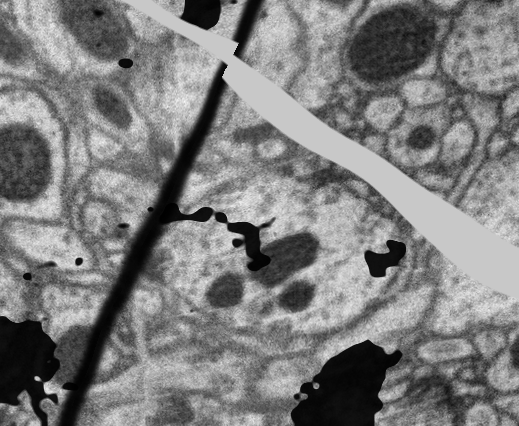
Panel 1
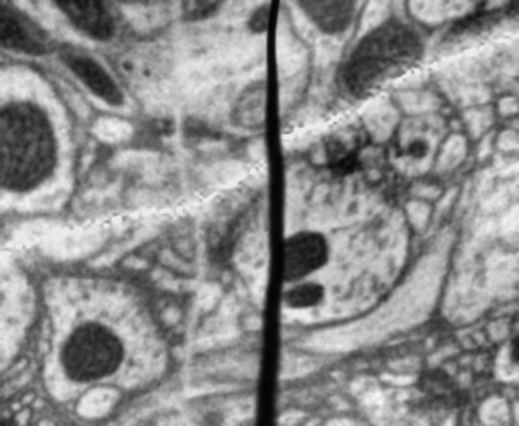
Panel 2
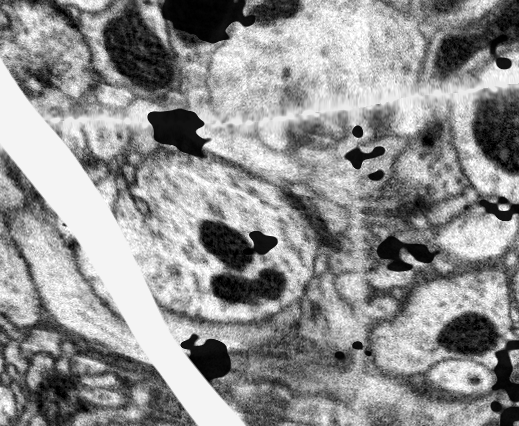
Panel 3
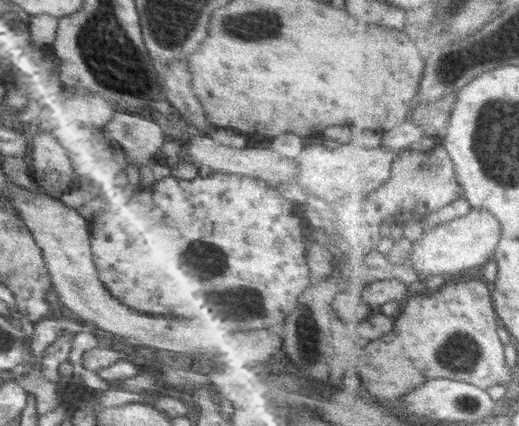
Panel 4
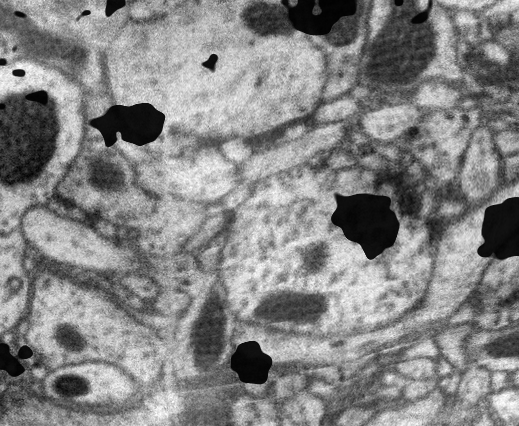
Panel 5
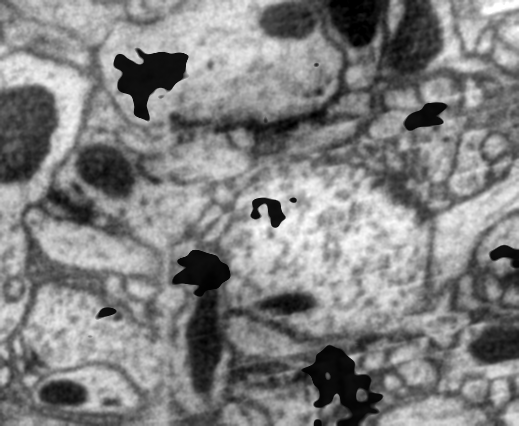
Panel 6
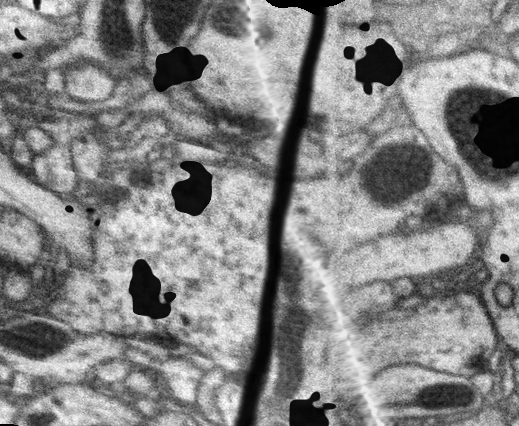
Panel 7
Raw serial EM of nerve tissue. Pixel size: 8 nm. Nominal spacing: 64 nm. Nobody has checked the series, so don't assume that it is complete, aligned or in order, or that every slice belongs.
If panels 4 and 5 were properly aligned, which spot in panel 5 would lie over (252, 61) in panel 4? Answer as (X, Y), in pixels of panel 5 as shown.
(263, 53)

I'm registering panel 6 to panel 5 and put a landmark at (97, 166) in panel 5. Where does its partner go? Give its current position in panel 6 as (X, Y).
(94, 160)

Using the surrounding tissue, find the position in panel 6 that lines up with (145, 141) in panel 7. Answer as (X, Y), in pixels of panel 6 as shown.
(388, 143)

